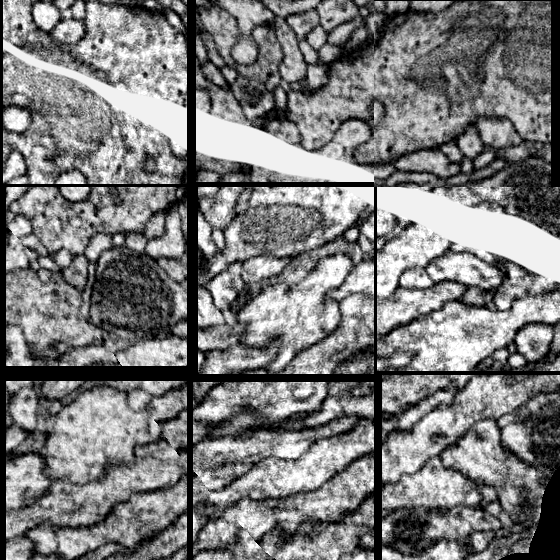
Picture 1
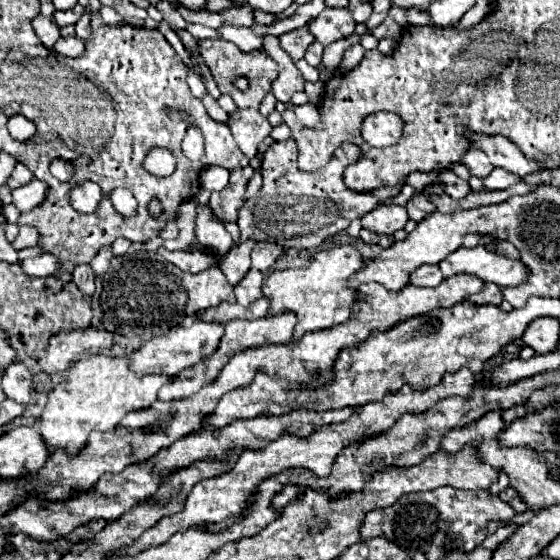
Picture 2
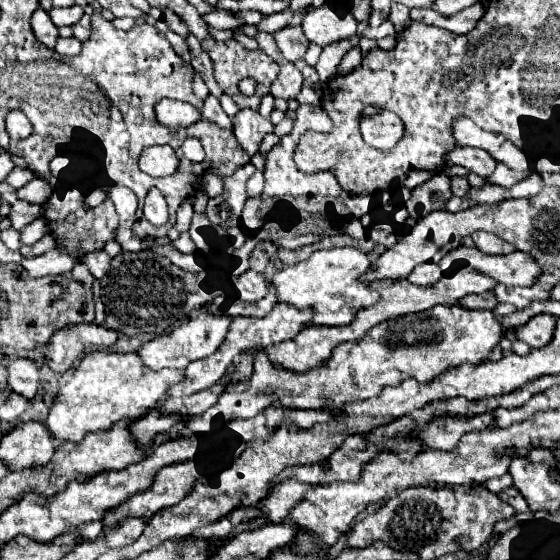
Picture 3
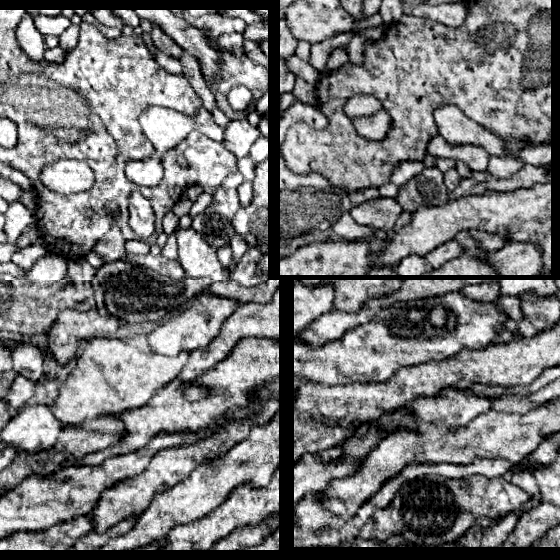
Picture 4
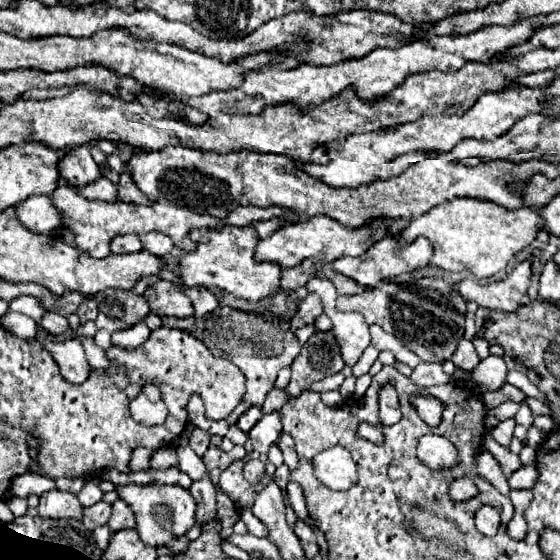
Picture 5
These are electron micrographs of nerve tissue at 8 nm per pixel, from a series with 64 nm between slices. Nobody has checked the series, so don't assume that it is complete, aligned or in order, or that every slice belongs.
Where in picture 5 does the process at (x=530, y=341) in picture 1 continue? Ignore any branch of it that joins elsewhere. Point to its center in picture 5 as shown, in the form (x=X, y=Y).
(x=77, y=168)

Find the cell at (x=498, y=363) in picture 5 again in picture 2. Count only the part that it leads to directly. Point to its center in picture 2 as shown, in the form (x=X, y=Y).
(x=45, y=265)

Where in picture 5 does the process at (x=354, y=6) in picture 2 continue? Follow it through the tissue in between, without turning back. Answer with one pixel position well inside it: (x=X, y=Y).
(x=121, y=517)

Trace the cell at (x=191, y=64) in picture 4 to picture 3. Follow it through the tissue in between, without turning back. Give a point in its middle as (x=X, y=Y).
(x=201, y=61)

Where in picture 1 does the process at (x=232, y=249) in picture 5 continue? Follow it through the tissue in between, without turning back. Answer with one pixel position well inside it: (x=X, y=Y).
(x=298, y=313)

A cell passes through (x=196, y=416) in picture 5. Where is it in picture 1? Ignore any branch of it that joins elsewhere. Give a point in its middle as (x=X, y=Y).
(x=292, y=217)

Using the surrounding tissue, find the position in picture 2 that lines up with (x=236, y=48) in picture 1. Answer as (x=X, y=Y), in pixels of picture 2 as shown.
(x=230, y=76)

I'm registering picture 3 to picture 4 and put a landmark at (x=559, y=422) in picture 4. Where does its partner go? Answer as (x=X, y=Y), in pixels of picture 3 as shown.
(x=545, y=435)

